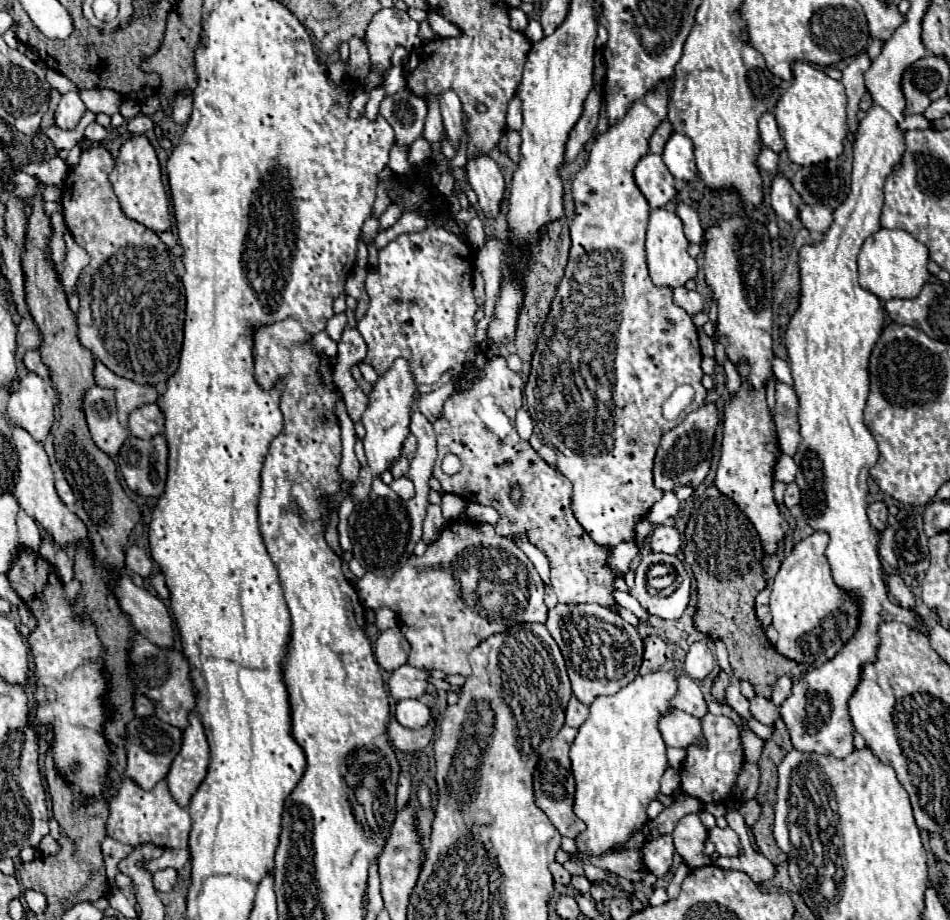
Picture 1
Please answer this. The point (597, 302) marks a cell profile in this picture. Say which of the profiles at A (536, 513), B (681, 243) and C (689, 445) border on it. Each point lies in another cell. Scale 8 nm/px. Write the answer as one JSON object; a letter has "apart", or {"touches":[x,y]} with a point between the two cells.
{"A":{"touches":[574,513]},"B":{"touches":[646,256]},"C":{"touches":[659,444]}}

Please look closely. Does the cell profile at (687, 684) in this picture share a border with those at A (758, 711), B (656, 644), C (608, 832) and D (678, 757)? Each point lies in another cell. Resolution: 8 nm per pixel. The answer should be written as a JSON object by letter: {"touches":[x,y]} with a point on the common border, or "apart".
{"A":"apart","B":"apart","C":{"touches":[675,692]},"D":"apart"}

